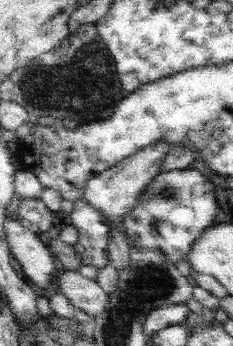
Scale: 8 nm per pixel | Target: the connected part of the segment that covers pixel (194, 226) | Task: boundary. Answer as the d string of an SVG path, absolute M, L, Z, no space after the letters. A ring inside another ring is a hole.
M195 169L162 174L144 190L140 203L124 219L130 245L156 248L172 262L186 259L194 241L211 225L214 215L213 184Z

